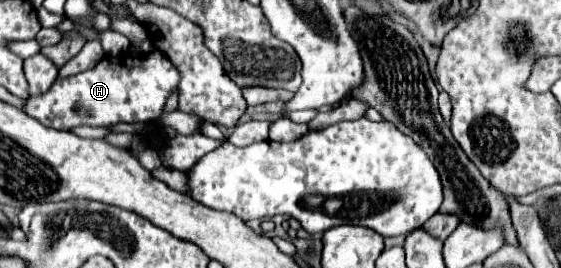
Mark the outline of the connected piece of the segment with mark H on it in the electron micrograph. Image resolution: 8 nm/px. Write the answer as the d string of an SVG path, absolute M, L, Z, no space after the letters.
M159 51L151 55L105 57L93 69L57 79L47 93L29 97L23 111L45 127L59 131L71 131L79 125L107 127L115 123L150 122L163 113L167 99L179 89L179 81L179 71Z

